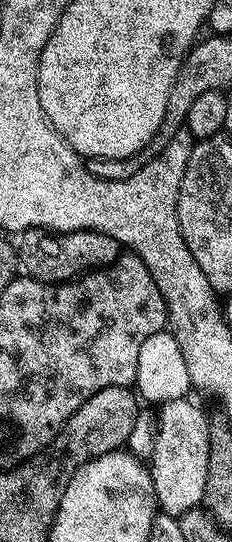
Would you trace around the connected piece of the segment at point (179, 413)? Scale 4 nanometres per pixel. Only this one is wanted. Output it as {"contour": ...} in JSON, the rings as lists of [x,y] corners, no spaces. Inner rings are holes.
{"contour":[[[180,397],[160,406],[155,451],[151,458],[157,508],[169,517],[178,519],[204,502],[207,487],[209,417],[195,402],[189,400]]]}

